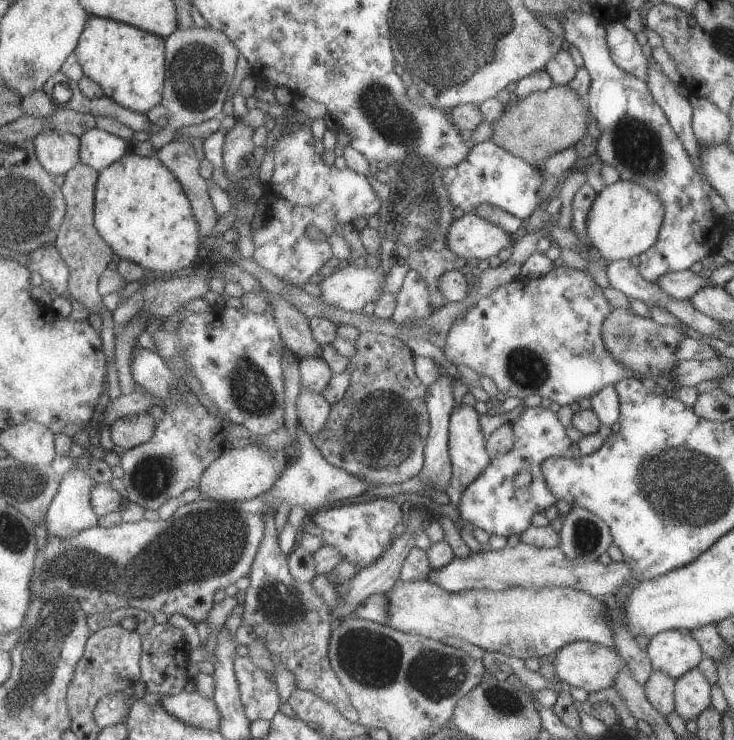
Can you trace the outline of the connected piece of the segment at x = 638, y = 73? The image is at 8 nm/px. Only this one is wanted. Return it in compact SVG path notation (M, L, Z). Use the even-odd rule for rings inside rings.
M621 19L604 23L604 31L611 60L621 70L644 81L648 69L646 52L635 35L625 29Z

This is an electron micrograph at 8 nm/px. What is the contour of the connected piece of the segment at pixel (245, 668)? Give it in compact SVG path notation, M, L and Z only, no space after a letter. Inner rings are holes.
M248 655L238 656L235 661L236 675L240 682L242 703L244 704L246 715L252 722L265 719L272 721L279 710L281 710L281 697L278 691L277 681L275 676L271 678L267 672L263 672L261 668L257 668Z

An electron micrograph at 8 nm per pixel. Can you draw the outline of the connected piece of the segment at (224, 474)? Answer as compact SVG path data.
M256 444L239 449L231 449L207 468L200 482L201 498L214 501L241 502L256 499L269 491L281 478L288 458L285 453L277 453L271 448L259 448Z

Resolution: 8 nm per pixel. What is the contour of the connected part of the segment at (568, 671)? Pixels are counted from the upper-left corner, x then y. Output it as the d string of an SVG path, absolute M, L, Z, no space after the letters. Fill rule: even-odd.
M587 640L575 641L561 647L555 653L553 661L556 678L567 683L570 687L582 688L588 693L597 692L598 690L612 686L614 683L613 679L623 664L624 660L616 649Z

